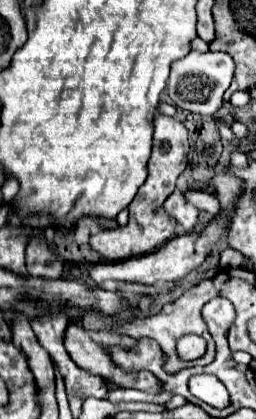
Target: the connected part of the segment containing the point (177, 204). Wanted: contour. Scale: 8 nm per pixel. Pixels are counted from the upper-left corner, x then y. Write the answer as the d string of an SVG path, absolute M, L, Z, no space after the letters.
M177 187L177 189L173 191L173 195L165 201L167 213L171 213L171 215L179 221L181 231L185 231L185 233L189 233L189 231L195 227L197 215L199 215L199 209L193 207L189 201L185 201L185 195L183 195L183 193L185 193L187 189L189 189L189 187Z

